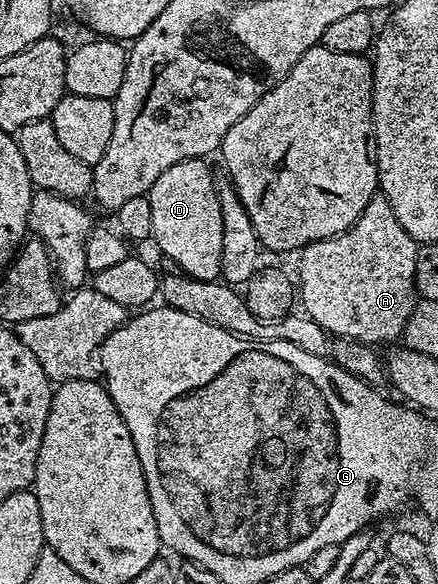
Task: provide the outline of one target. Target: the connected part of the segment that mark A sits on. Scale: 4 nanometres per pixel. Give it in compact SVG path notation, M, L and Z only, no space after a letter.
M382 196L372 198L362 216L358 216L358 220L354 220L346 232L312 242L299 251L298 302L304 305L303 313L316 321L329 336L349 338L373 348L379 347L379 342L395 343L403 335L406 320L412 315L418 301L417 249L416 239L406 232L406 228L402 228L402 224L398 224L398 216L394 216L394 208L390 208L387 200Z

